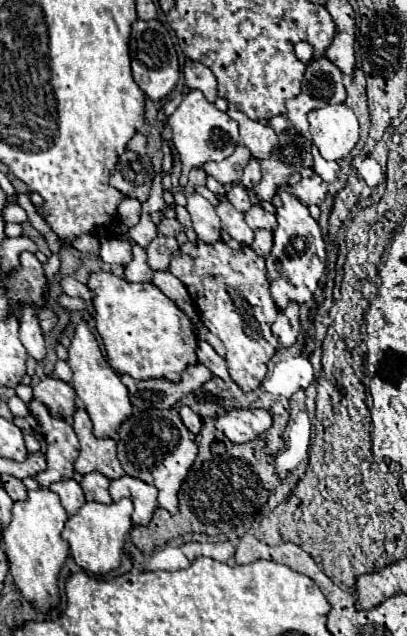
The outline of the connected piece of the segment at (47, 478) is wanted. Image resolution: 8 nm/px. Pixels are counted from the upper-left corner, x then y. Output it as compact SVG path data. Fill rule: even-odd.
M35 398L27 406L35 416L39 432L43 434L43 440L47 444L47 470L39 472L35 480L39 482L39 486L47 488L53 482L73 478L73 464L81 448L73 426L61 416L51 416L51 412L47 412L47 406L39 404L39 400Z

